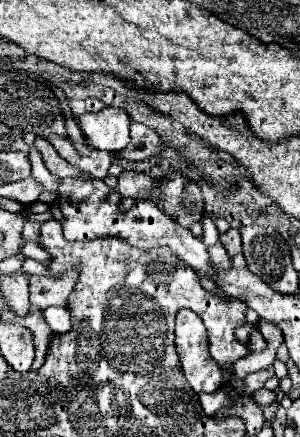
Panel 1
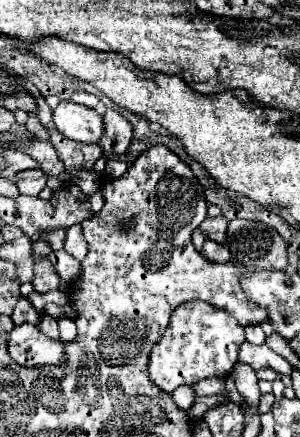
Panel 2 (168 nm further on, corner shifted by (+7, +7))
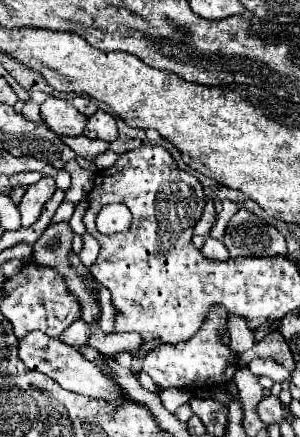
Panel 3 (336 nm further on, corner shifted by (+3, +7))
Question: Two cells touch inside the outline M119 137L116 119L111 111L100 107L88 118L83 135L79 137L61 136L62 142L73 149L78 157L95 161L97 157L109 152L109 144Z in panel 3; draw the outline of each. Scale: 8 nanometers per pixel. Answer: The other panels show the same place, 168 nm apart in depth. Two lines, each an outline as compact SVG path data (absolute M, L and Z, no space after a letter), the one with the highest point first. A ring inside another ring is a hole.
M101 106L94 115L88 118L83 135L90 139L101 139L108 144L117 141L119 137L118 127L111 111Z
M84 135L79 137L61 136L62 142L73 149L78 157L88 159L88 161L95 161L97 157L109 152L108 142L101 141L101 139L90 139Z

